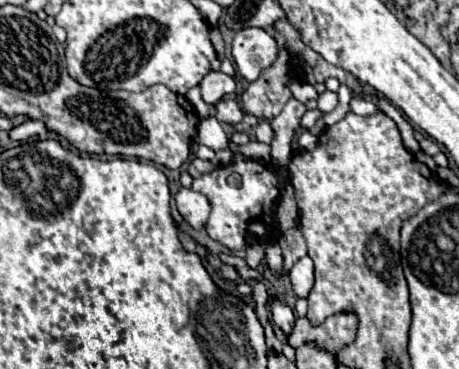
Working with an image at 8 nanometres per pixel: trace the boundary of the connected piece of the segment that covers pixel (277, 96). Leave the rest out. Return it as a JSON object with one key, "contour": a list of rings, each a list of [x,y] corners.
{"contour":[[[280,18],[280,20],[274,24],[274,38],[276,38],[276,42],[278,42],[278,52],[280,52],[280,54],[278,54],[278,60],[276,60],[270,68],[266,68],[266,70],[262,72],[262,76],[260,76],[256,82],[252,82],[252,84],[244,90],[244,94],[242,94],[240,100],[242,100],[242,108],[244,108],[246,114],[256,116],[258,120],[270,120],[270,118],[278,116],[280,110],[282,110],[282,106],[292,98],[292,92],[290,92],[290,88],[288,88],[288,84],[290,84],[292,78],[298,78],[298,80],[308,82],[308,84],[326,82],[328,78],[336,78],[340,84],[348,86],[352,94],[364,96],[362,84],[360,84],[350,72],[346,72],[346,70],[342,70],[342,68],[338,68],[338,66],[328,64],[320,54],[316,54],[310,46],[306,46],[306,44],[300,40],[298,32],[288,24],[286,18]]]}

